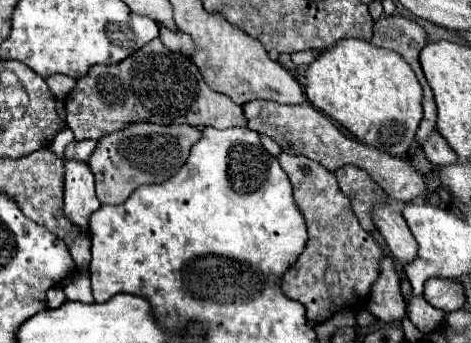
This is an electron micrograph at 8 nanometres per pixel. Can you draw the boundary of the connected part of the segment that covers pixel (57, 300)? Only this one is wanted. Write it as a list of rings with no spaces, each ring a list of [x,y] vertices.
[[[54,286],[50,292],[48,292],[48,308],[58,308],[64,304],[64,292],[62,292],[62,286]]]

